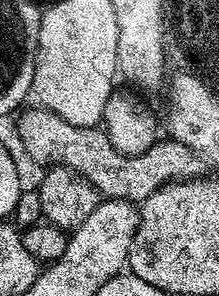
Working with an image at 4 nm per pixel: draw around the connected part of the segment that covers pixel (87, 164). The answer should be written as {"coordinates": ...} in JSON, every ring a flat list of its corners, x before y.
{"coordinates":[[27,106,17,116,18,121,16,119,16,130,24,149,35,161,47,168,67,167,77,175,83,175,98,190,99,196,125,199,127,203,138,205,141,204,141,199,149,200,165,183,193,179,203,174,202,156,188,145,176,143,169,137,153,143,146,152,139,155,125,155,112,145,101,126,77,127,64,121,64,117,52,113,47,107,33,106]]}

